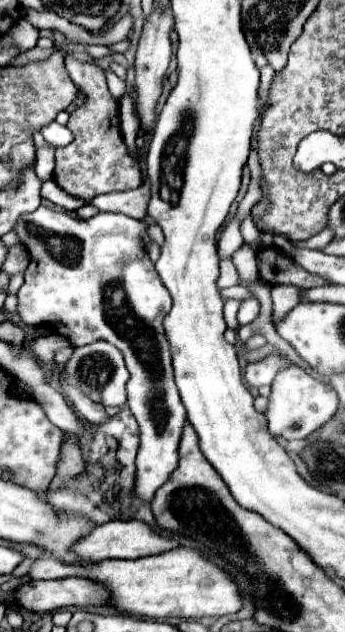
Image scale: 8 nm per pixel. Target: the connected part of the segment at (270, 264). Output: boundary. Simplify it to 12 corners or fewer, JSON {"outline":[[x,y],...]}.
{"outline":[[274,248],[258,252],[260,278],[272,286],[308,290],[324,280],[304,272]]}

